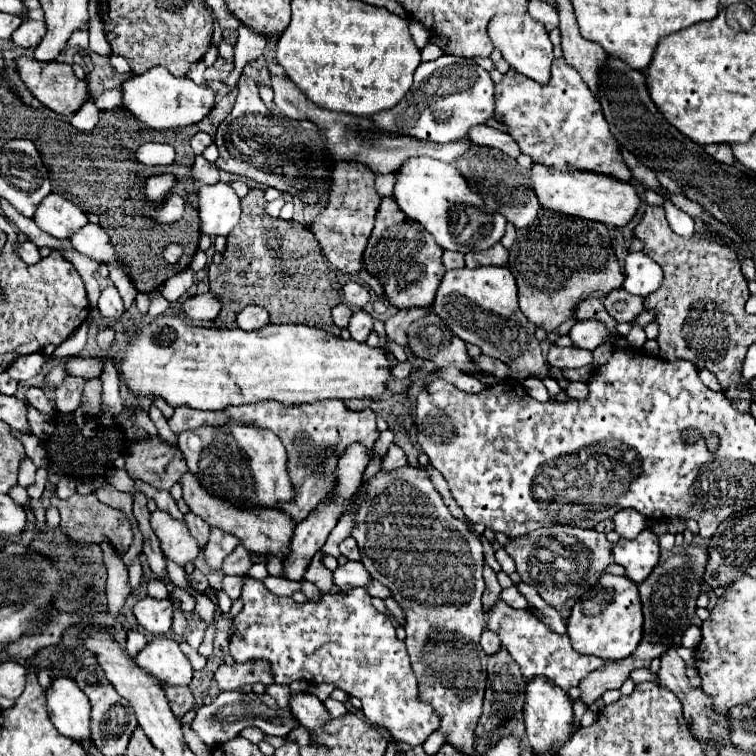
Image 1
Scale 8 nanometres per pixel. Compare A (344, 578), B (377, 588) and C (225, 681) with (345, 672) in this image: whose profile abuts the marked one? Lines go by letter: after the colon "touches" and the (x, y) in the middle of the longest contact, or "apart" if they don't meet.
A: touches (344, 591)
B: touches (367, 592)
C: touches (260, 659)

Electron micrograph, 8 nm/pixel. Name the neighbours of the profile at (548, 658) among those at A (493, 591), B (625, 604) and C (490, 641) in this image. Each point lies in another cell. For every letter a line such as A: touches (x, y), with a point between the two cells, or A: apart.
A: touches (493, 605)
B: touches (582, 652)
C: touches (496, 633)

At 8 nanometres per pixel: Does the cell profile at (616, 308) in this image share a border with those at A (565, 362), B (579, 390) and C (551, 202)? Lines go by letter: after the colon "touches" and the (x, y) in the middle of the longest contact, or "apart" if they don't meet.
A: apart
B: apart
C: apart

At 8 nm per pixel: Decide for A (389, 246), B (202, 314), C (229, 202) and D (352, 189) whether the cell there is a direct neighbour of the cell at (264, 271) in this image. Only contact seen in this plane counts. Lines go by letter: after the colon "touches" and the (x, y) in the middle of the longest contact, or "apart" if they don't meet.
A: apart
B: touches (221, 305)
C: touches (240, 218)
D: touches (315, 238)

